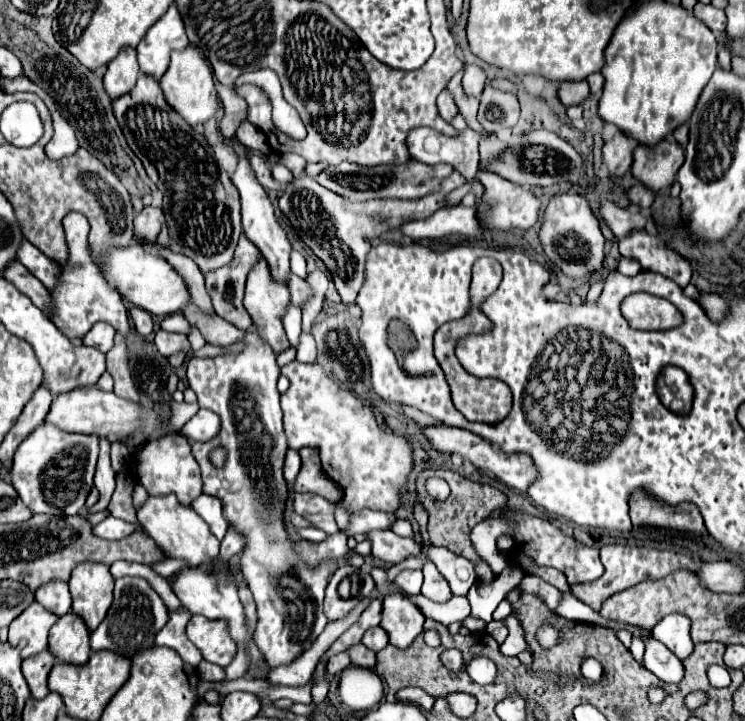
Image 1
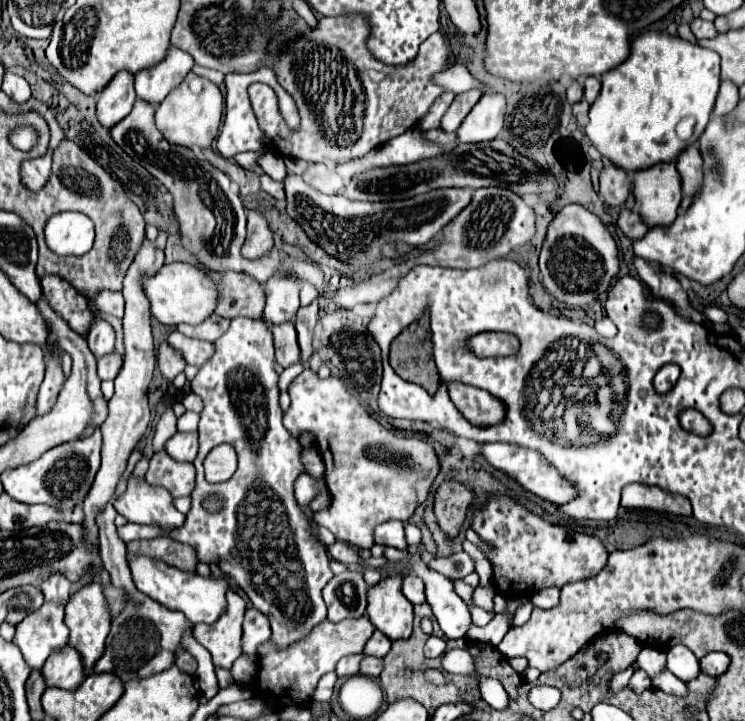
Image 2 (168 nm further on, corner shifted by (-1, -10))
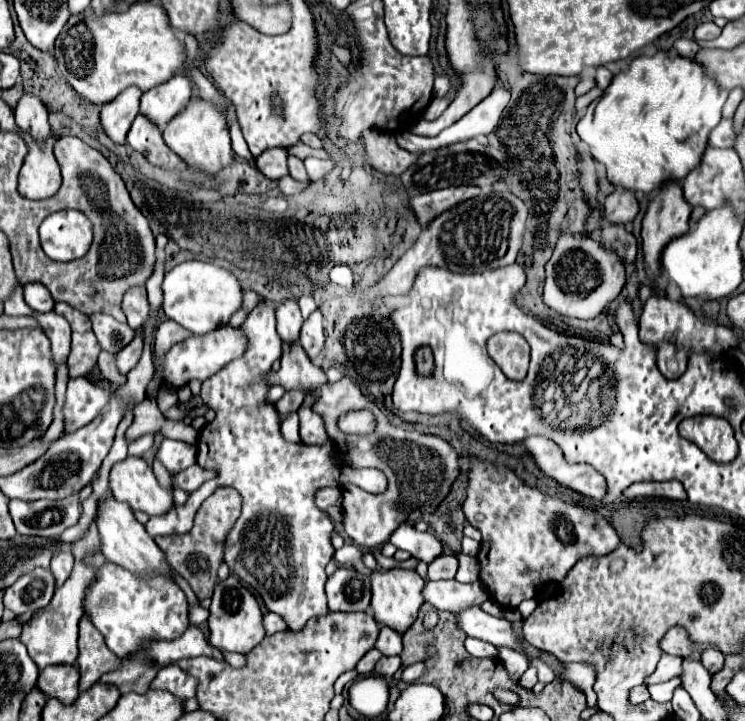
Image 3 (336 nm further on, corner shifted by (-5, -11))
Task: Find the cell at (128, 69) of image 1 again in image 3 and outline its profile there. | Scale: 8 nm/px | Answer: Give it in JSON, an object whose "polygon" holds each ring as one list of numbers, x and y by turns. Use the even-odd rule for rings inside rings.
{"polygon":[[128,87,114,101,102,105,100,125,102,125,104,133,118,145,126,143,126,133,130,131,132,121,138,115,140,95,142,93,138,93,136,87]]}

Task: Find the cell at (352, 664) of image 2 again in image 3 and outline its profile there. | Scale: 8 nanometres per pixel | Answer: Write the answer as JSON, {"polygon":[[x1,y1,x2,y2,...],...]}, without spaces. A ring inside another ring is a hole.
{"polygon":[[370,649,370,651,360,659,360,663,356,665,356,671,358,671,360,675,370,675,370,673,374,671,374,665,376,665,376,661,378,661,380,657,382,657,380,651]]}

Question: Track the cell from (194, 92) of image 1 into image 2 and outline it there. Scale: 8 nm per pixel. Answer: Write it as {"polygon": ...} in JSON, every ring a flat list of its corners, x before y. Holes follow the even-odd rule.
{"polygon":[[190,72,156,108,156,122,162,130,162,136,168,142,190,146,190,148,192,146,208,148,218,136,222,110,224,110,224,104,222,104,222,94,218,86,212,84,208,78,200,78,194,72]]}

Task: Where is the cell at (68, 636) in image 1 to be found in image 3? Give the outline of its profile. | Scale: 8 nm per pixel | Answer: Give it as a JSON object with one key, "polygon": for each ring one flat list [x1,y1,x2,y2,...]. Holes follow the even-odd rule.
{"polygon":[[46,667,42,669,36,687,46,695,54,697,60,703,72,705,78,699,78,669,76,667]]}

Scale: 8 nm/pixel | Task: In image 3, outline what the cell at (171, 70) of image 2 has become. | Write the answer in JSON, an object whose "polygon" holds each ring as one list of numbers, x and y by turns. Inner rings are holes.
{"polygon":[[172,77,164,85,146,91,140,99,140,113,148,117,160,131,188,105,192,83,186,77]]}

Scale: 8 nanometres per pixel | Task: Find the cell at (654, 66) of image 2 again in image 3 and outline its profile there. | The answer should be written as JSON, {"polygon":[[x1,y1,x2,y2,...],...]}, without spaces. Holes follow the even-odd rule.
{"polygon":[[658,51,658,53,652,55,652,57,636,57,636,59,630,63,630,67,628,67,626,71,618,73,618,75,612,79,610,87,608,87,608,89,604,91,604,95,598,99,598,103,596,103,596,107,594,107,594,115,584,115,584,117,580,119,580,123,578,123,578,135,580,135,580,139,588,145,590,155,592,155,598,163,602,163,602,165,606,167,606,177,608,177,608,181,610,181,614,187,622,187,622,189,628,189,628,191,634,191,634,193,636,193,636,191,650,193,650,191,654,191,654,189,660,189,660,187,662,187,664,183,668,183,670,179,672,179,672,181,684,179,694,167,698,167,698,163,702,161,702,155,704,155,704,151,706,151,706,147,708,147,708,135,710,135,710,131,722,121,722,107,724,107,726,99,728,99,728,91,726,91,726,89,718,89,718,85,714,83,714,79,710,79,710,75,706,75,706,69,702,69,698,63,694,63,692,59,684,59,684,57,674,57,674,59,670,59,668,53]]}

